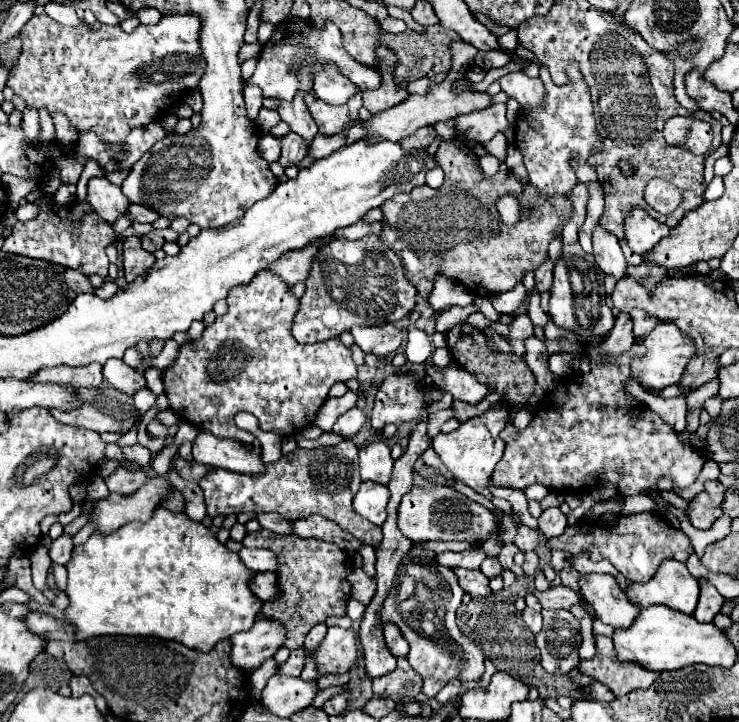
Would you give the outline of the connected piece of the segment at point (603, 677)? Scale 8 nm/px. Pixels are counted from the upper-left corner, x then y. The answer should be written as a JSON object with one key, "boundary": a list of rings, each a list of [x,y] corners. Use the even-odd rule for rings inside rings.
{"boundary":[[[596,637],[596,655],[588,661],[580,661],[578,669],[604,683],[616,697],[622,697],[628,691],[640,687],[650,687],[658,679],[656,671],[648,671],[636,665],[624,665],[618,659],[614,663],[614,647],[612,639],[608,637]]]}

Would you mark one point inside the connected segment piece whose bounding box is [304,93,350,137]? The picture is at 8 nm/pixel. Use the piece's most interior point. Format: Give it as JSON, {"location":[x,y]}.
{"location":[330,119]}

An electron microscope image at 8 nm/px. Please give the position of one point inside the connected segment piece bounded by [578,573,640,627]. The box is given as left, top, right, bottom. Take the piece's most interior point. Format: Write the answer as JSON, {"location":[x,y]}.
{"location":[600,590]}

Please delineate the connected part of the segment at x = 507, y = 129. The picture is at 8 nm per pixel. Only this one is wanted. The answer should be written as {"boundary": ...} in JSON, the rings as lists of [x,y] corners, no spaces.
{"boundary":[[[498,103],[492,107],[480,109],[480,111],[472,111],[468,115],[460,115],[452,123],[456,129],[466,133],[468,139],[472,139],[472,141],[486,143],[498,131],[502,131],[506,135],[508,143],[514,143],[514,139],[516,139],[514,123],[510,123],[506,117],[506,103]]]}

